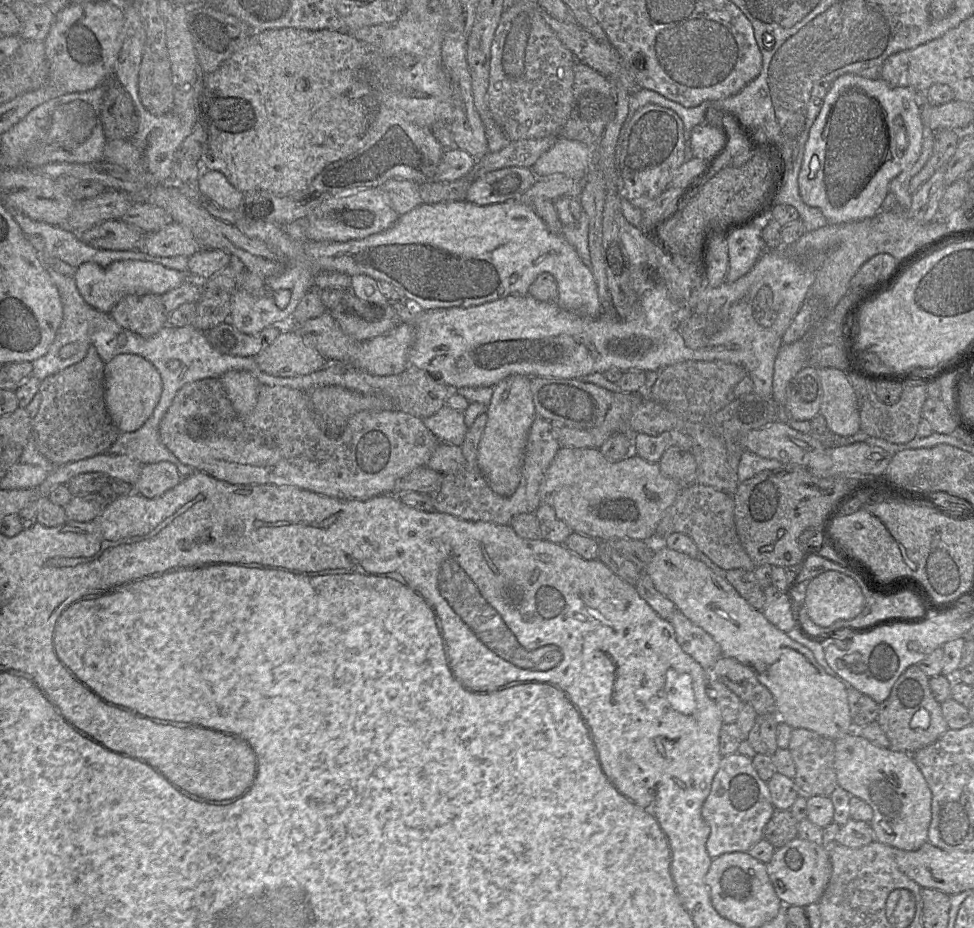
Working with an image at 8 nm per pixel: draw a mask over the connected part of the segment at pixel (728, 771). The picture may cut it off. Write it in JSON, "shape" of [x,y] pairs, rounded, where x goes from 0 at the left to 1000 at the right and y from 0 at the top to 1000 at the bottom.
{"shape":[[[758,811],[741,816],[721,869],[721,880],[729,892],[725,907],[729,925],[749,918],[768,918],[783,904],[783,893],[795,873],[787,844],[777,834],[772,818]]]}

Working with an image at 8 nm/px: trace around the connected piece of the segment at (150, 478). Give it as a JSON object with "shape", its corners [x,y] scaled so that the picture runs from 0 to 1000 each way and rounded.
{"shape":[[[172,497],[149,500],[139,520],[142,532],[151,537],[167,533],[188,516],[182,503]]]}

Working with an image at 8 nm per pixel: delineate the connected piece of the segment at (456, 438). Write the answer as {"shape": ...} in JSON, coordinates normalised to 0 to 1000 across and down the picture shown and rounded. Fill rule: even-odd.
{"shape":[[[460,435],[433,454],[452,476],[469,481],[474,480],[482,461],[477,457],[476,443],[467,442]]]}

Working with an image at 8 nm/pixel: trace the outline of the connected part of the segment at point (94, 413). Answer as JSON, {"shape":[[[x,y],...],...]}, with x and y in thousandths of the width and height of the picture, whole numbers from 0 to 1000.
{"shape":[[[92,372],[84,389],[42,409],[43,433],[34,450],[34,468],[41,488],[53,500],[62,502],[108,488],[122,472],[124,466],[108,431],[108,393]]]}

